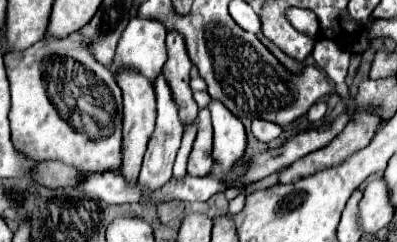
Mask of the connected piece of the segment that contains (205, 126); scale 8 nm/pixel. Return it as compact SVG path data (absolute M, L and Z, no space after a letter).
M202 108L198 114L198 136L194 140L194 148L188 160L188 174L190 176L206 176L212 168L212 124L208 108Z

